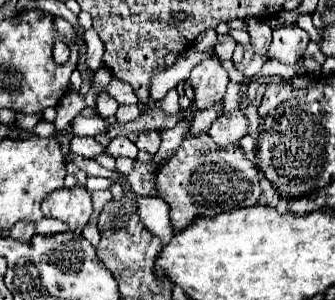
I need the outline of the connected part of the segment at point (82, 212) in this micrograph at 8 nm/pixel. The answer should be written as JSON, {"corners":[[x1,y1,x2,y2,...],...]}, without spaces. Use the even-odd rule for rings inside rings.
{"corners":[[73,186,73,188,61,188,47,194,47,198,43,198,41,202,41,210,45,216,65,222,71,232,77,232,89,222,93,204,85,188]]}

